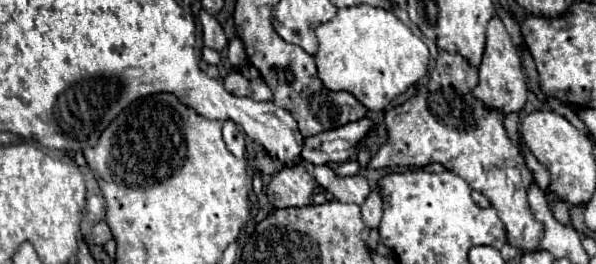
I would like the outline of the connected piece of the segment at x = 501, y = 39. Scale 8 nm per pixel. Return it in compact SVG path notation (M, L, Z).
M499 17L491 19L487 27L487 47L483 53L483 61L479 65L479 83L473 89L473 97L479 99L487 109L497 109L501 113L517 113L527 101L527 87L521 69L521 59L517 55L517 47L513 45L505 25Z

